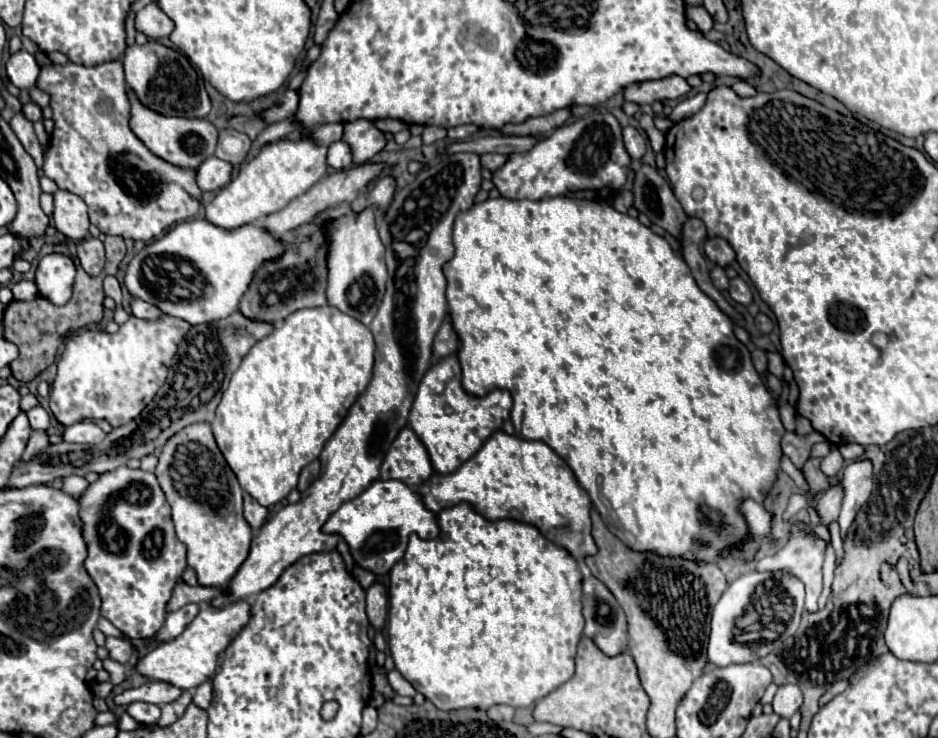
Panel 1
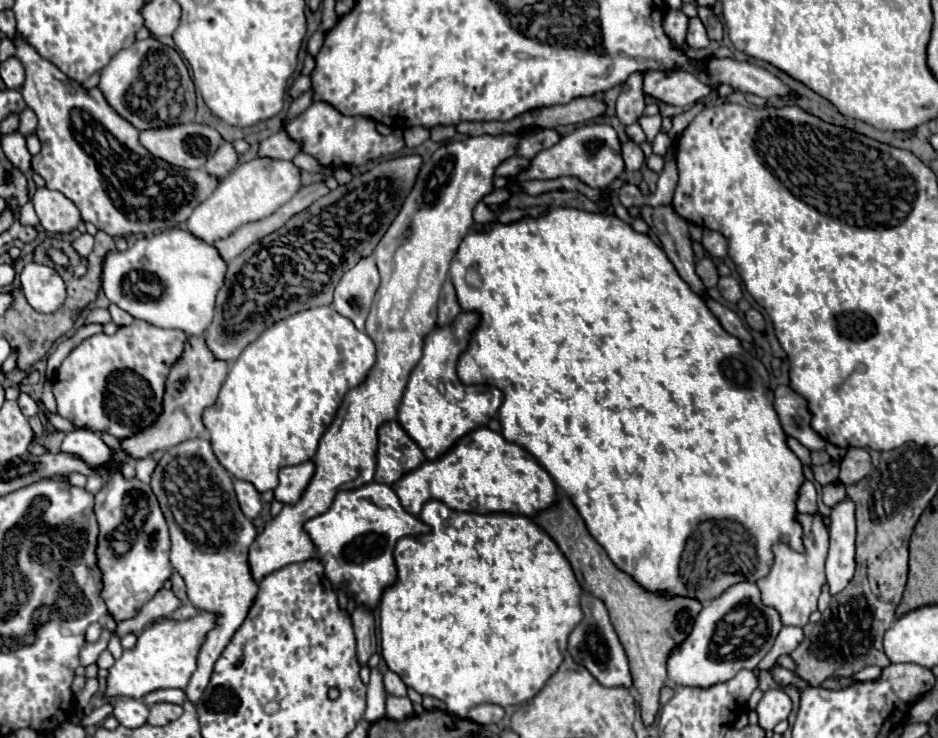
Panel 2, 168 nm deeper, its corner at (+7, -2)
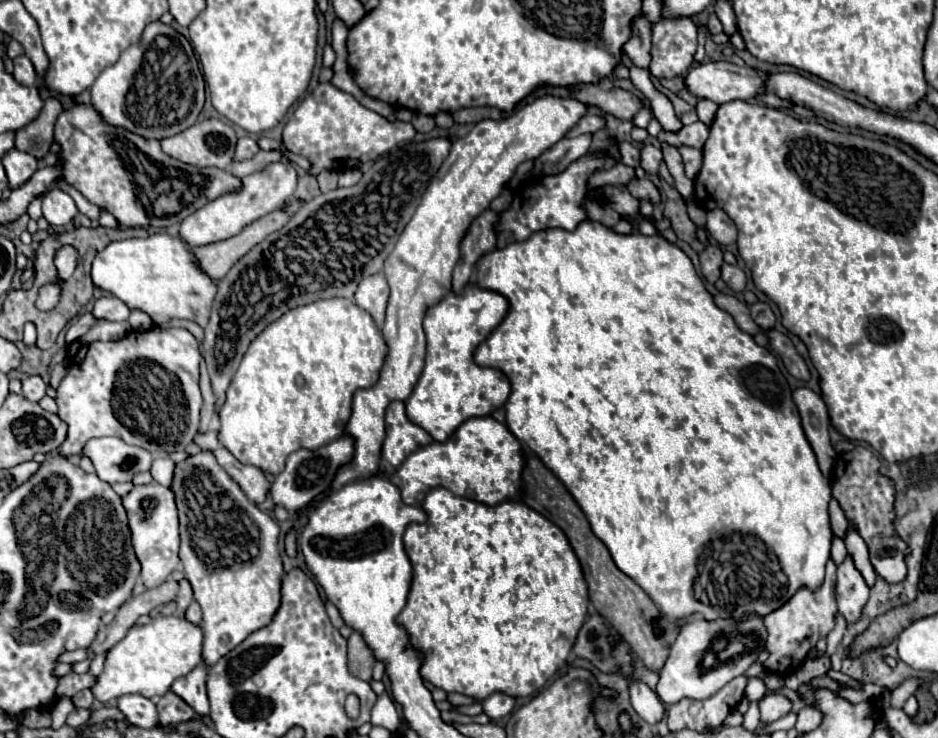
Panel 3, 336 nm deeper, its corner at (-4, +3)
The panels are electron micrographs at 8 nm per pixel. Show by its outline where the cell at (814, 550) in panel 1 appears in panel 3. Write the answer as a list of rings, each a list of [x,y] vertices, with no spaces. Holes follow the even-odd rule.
[[[833,561],[827,563],[827,575],[825,583],[821,589],[817,589],[817,595],[813,591],[797,591],[785,607],[773,611],[773,615],[767,615],[763,619],[765,629],[767,629],[767,639],[765,639],[765,651],[769,653],[767,661],[763,667],[769,673],[787,677],[791,675],[809,655],[809,651],[815,647],[815,643],[825,637],[833,627],[835,627],[835,615],[837,615],[837,601],[835,601],[835,565]]]

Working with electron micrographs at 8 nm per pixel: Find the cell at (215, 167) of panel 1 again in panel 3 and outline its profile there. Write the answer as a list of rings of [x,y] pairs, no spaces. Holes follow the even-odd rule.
[[[241,137],[239,143],[237,143],[237,149],[235,149],[235,157],[233,161],[245,161],[245,159],[251,159],[253,155],[259,153],[259,145],[253,137]]]

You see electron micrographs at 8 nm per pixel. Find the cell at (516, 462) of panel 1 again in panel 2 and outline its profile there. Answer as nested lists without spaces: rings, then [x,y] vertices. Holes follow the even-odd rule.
[[[478,428],[466,434],[440,460],[424,462],[418,470],[412,470],[406,476],[402,476],[402,480],[398,480],[392,488],[396,490],[396,494],[400,488],[400,502],[414,516],[420,514],[426,500],[442,500],[448,508],[458,510],[458,512],[476,512],[476,514],[506,512],[506,514],[524,514],[528,518],[536,516],[542,508],[552,508],[558,502],[556,484],[552,476],[540,466],[540,462],[530,452],[526,452],[522,446],[504,440],[502,434],[492,432],[490,428]]]

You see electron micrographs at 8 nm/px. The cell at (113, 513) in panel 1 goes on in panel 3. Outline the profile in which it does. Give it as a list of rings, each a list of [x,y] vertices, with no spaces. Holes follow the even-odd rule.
[[[159,483],[151,485],[137,485],[125,499],[125,509],[129,511],[129,527],[133,531],[133,547],[135,555],[141,561],[141,581],[145,587],[161,585],[171,571],[180,567],[179,553],[180,531],[177,521],[177,507],[175,495],[169,487]]]

